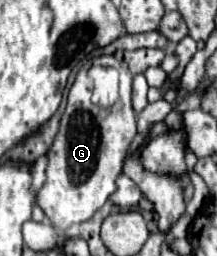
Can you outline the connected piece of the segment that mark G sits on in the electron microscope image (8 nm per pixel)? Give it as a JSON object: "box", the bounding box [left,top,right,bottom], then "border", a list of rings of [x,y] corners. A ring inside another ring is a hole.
{"box":[37,55,137,231],"border":[[[113,55],[91,59],[81,67],[75,83],[71,85],[59,131],[51,149],[47,151],[47,181],[37,195],[37,205],[59,231],[65,231],[73,223],[91,219],[93,213],[103,207],[103,203],[115,191],[115,179],[123,169],[123,161],[135,135],[137,117],[131,107],[131,75]],[[91,65],[113,65],[121,71],[121,99],[111,109],[101,111],[99,107],[91,107],[91,81],[87,75]]]}

